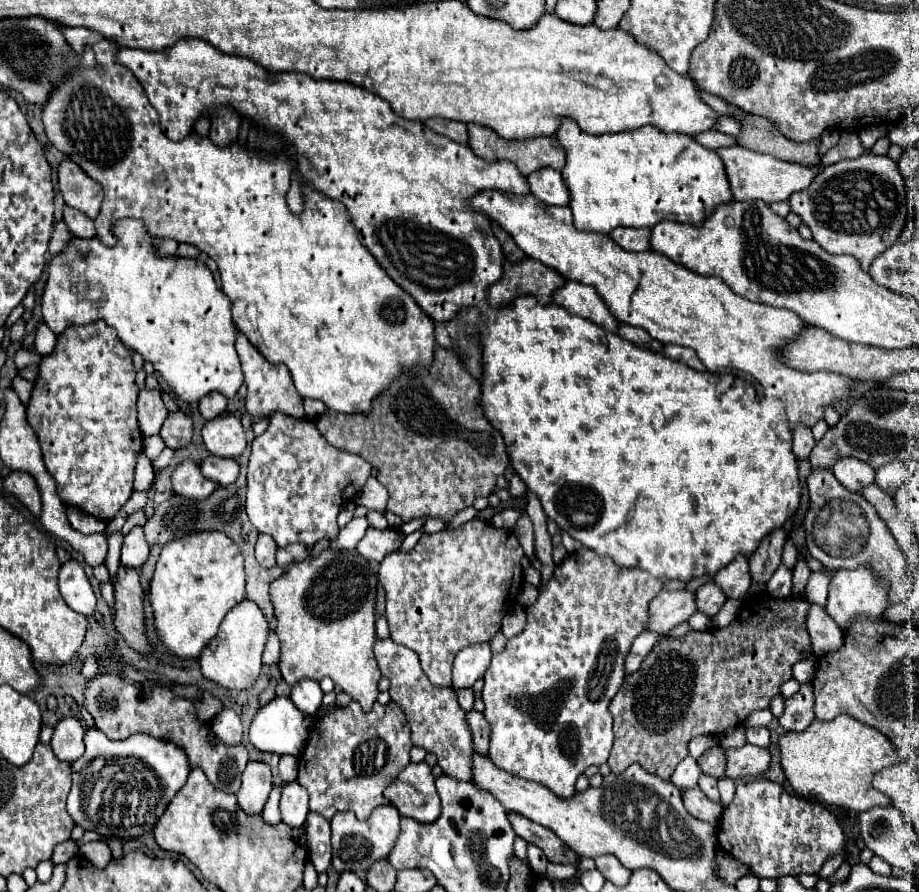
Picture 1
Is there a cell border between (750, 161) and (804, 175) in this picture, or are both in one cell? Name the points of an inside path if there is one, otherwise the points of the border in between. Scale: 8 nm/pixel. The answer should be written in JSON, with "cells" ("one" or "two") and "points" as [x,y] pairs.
{"cells":"one","points":[[775,176]]}

